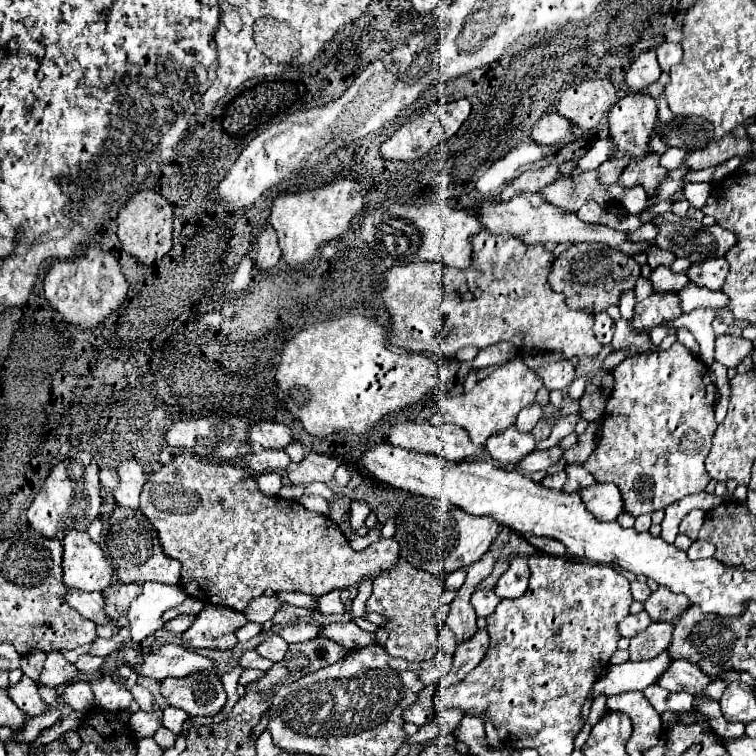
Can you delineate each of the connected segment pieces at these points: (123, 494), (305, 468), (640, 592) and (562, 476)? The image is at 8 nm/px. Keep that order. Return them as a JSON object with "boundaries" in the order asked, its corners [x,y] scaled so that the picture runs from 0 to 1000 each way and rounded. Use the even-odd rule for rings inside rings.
{"boundaries":[[[[161,610],[156,618],[159,642],[151,647],[151,660],[159,671],[183,673],[185,671],[185,649],[193,639],[190,620],[180,610]]],[[[410,597],[392,620],[386,618],[386,623],[381,623],[381,634],[386,636],[386,642],[410,642],[418,636],[434,642],[447,615],[447,607]]],[[[836,769],[833,778],[836,787],[839,787],[839,792],[847,795],[847,798],[852,798],[852,795],[857,792],[857,787],[860,787],[857,774],[852,774],[852,771],[847,771],[847,769]]],[[[746,623],[733,626],[733,628],[722,628],[722,631],[717,634],[717,642],[720,642],[722,647],[743,647],[746,639],[749,639],[749,626],[746,626]]]]}

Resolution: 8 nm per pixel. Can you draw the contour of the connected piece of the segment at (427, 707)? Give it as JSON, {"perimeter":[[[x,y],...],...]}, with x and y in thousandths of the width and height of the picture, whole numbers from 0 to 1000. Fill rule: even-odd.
{"perimeter":[[[569,906],[569,909],[558,911],[556,919],[553,919],[553,927],[550,927],[542,938],[534,940],[532,951],[534,951],[534,954],[542,954],[542,956],[548,956],[548,959],[553,959],[553,962],[569,956],[571,948],[574,948],[574,943],[577,943],[577,940],[574,940],[574,930],[571,930],[574,911],[577,911],[577,906]]]}

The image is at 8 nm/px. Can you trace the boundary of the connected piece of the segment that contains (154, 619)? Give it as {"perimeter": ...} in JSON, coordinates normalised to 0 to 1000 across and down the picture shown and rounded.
{"perimeter":[[[198,769],[188,774],[188,787],[175,795],[167,808],[172,819],[175,851],[185,851],[190,843],[201,840],[214,827],[214,811],[225,803],[235,803],[249,792],[246,779],[241,774],[214,774],[209,769]]]}

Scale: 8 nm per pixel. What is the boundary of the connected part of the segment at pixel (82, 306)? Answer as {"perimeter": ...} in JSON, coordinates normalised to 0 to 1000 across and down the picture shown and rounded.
{"perimeter":[[[116,327],[114,337],[74,345],[58,366],[58,390],[66,406],[85,419],[87,427],[124,438],[140,419],[156,411],[169,398],[169,372],[159,358],[156,345],[130,327]]]}

